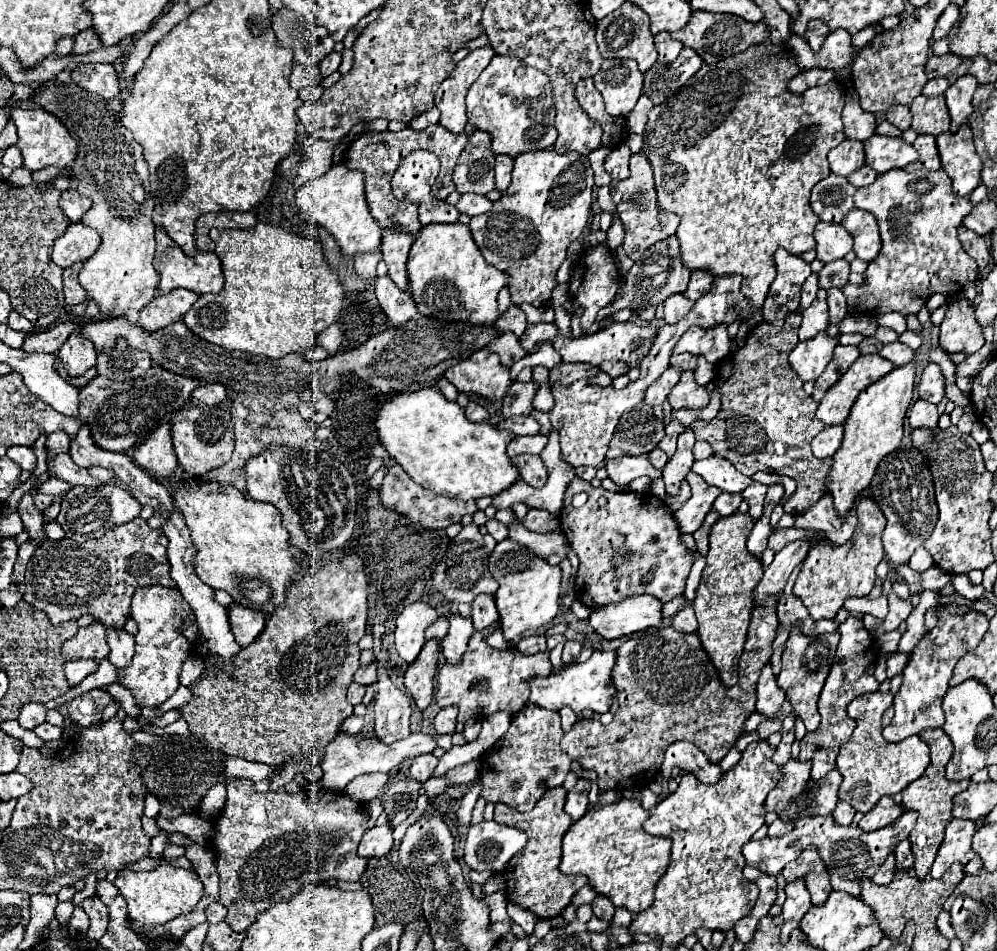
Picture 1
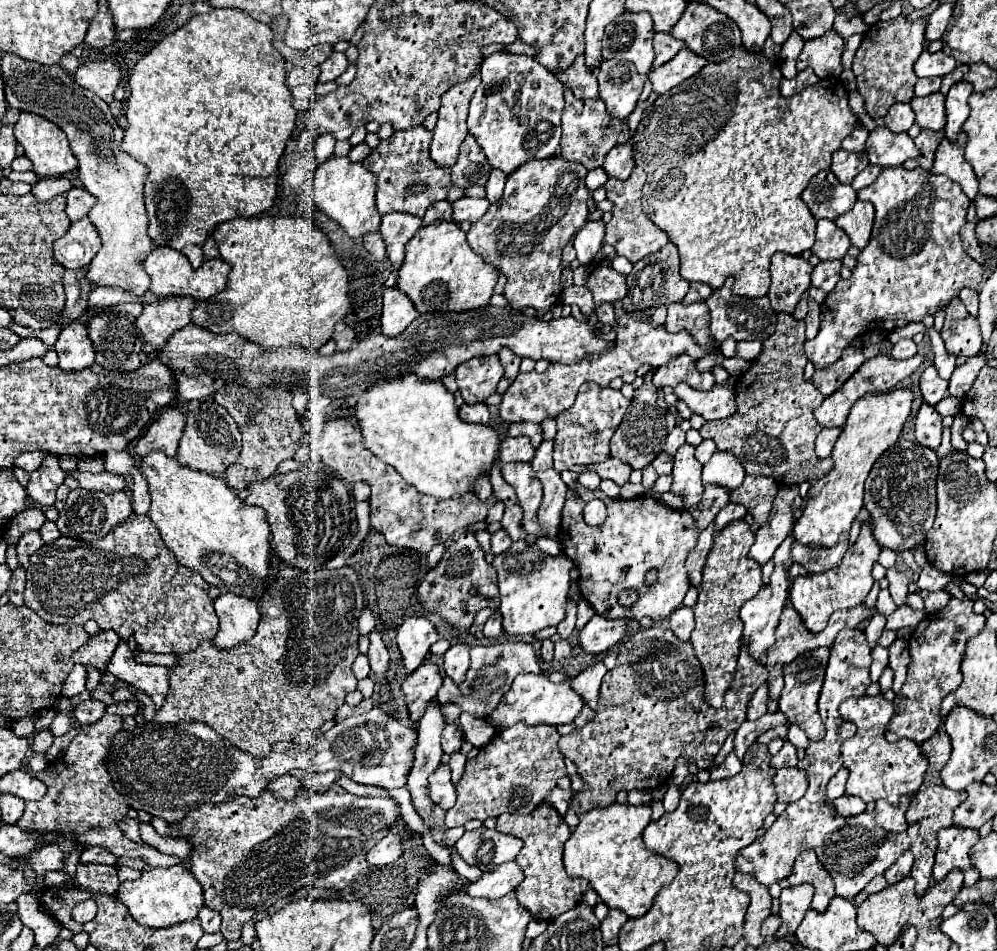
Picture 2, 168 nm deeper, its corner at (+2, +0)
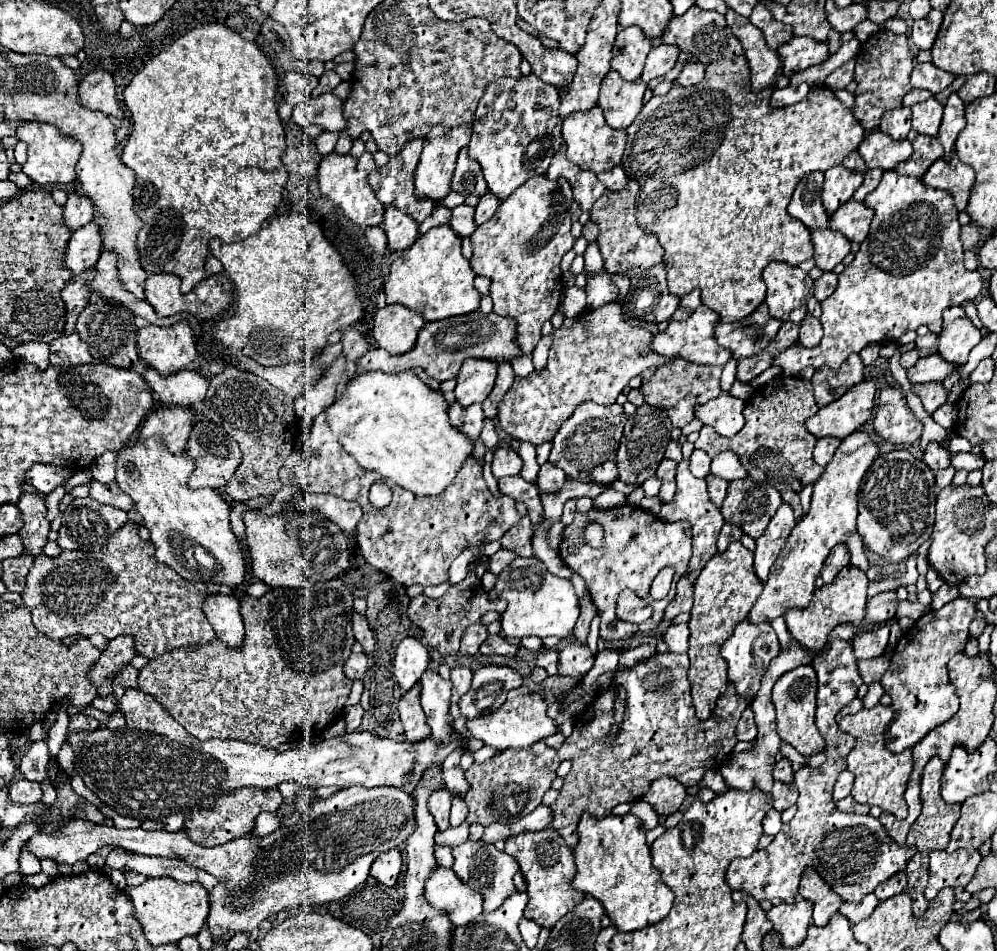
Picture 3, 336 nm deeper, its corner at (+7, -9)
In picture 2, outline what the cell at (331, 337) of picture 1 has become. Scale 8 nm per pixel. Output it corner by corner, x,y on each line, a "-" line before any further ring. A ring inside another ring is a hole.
338,322
338,324
336,324
336,332
334,332
332,338
336,340
336,350
338,350
338,352
344,352
344,350
350,350
350,348
354,346
354,342
356,342
356,332
354,332
348,324

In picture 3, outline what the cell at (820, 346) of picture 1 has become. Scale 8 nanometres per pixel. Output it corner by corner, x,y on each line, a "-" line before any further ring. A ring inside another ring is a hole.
885,171
881,183
871,191
865,201
867,207
875,211
871,221
871,231
861,243
859,253
839,275
837,289
831,297
821,303
821,325
823,339
817,347
805,351
785,349
773,357
771,365
779,365
785,375
803,371
805,367
827,365
833,371
851,355
859,353
869,343
895,343
907,331
917,331
917,327
927,325
931,333
941,333
941,313
947,307
961,305
963,301
973,301
981,293
981,275
979,271
967,271
963,267
963,249
959,239
959,221
957,207
951,199
951,193
927,187
921,179
899,175
897,171

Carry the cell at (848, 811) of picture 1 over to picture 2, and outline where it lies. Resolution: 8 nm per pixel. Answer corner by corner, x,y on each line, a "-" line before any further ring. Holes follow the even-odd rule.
848,794
836,798
834,800
834,806
836,806
836,812
840,816
856,816
856,814
860,814
860,812
866,810
866,802
862,798
848,796

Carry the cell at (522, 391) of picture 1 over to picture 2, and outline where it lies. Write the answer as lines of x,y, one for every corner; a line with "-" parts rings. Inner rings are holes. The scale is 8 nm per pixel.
622,300
614,302
614,314
618,320
618,330
616,330
616,340
614,340
612,350
604,354
584,356
582,360
576,360
574,364
550,364
548,370
542,374
520,372
502,396
502,404
500,404
502,420
542,424
544,420
556,418
562,412
566,412
574,404
576,392
584,382
598,382
600,386
610,386
614,378
626,372
636,372
644,364
652,368
660,368
682,354
688,354
692,358
704,356
704,352
700,350
700,346
696,346
696,340
688,332
682,330
682,332
670,334
666,332
664,326
654,326
652,322
634,320
630,314
622,310

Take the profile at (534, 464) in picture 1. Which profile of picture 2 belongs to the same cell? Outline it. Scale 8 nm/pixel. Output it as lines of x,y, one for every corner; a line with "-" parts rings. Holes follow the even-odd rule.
510,462
502,466
502,478
516,490
518,504
524,510
524,530
536,538
546,536
538,524
538,508
542,504
542,486
534,470
526,462

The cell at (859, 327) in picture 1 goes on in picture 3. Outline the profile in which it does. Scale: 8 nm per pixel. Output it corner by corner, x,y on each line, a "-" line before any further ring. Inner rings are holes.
811,313
801,321
801,331
799,331
799,341
803,347
815,347
823,337
823,329
819,319
815,319

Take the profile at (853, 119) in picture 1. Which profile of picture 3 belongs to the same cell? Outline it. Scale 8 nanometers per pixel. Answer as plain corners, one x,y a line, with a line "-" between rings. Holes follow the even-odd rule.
851,151
851,155
847,155
847,159
843,159
843,167
851,169
851,171
859,171
859,173
867,171
865,161
861,159
861,155
857,151

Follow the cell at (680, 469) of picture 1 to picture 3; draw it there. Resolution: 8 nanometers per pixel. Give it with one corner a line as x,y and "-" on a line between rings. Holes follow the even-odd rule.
681,461
677,465
677,493
673,497
671,503
663,505
663,513
665,515
659,515
661,519
665,521
679,521
679,519
687,519
691,525
693,525
693,555
691,555
691,561
689,561
689,575
691,575
691,581
697,579
697,575
701,573
703,565
717,553
717,535
723,527
723,515
717,507
713,507
713,503
709,503
709,495
707,495
707,483
705,479
697,479
691,475
689,471
689,461

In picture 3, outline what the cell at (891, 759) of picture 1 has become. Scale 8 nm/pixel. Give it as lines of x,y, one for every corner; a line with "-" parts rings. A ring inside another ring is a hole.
875,705
871,709
861,709
855,715
845,715
839,721
839,729
845,733
851,733
857,739
855,747
847,755
847,771
851,771
855,775
851,797
865,805
877,805
883,811
895,815
897,819
905,819
907,803
903,799
903,791
905,791
909,775
911,775
911,751
909,749
901,751
901,753
887,751
887,747
883,743
883,733
885,733
885,727
889,725
891,717
893,717
891,707

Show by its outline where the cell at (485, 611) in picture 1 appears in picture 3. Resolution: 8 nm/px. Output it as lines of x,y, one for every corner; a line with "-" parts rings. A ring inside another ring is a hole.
489,635
483,643
483,647
479,647
481,655
509,655
509,657
513,657
517,651
519,651
519,647
509,645
503,635

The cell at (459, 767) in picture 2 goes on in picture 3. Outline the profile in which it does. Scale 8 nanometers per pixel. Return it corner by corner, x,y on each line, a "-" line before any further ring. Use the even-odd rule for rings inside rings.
453,795
453,805
451,805
451,825
461,825
463,819
467,817
467,805
461,799
461,795

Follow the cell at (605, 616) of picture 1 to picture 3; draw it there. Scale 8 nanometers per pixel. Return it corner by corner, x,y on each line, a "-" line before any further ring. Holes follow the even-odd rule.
571,643
559,653
559,675
583,677
593,667
593,653
587,643

